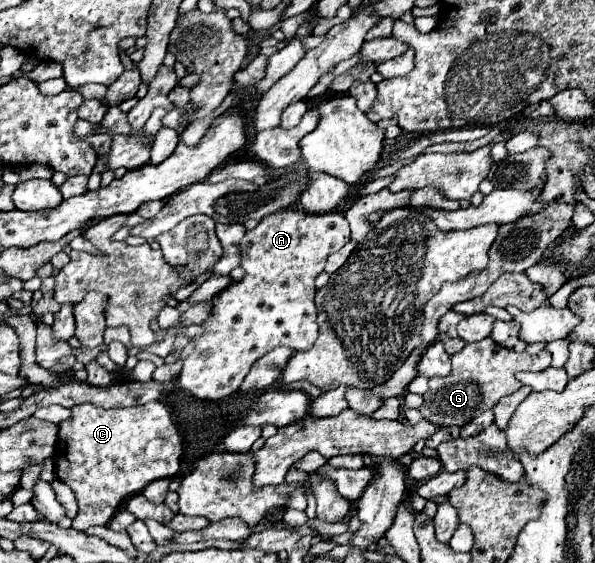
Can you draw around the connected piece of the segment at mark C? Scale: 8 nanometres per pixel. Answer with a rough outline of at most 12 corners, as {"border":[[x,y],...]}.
{"border":[[168,405],[70,407],[56,476],[72,528],[108,525],[122,499],[174,477]]}

